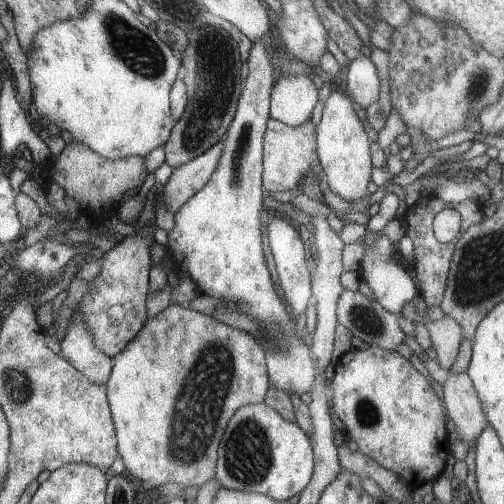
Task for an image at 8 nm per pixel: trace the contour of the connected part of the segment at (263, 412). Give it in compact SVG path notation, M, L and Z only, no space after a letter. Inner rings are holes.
M263 403L248 404L248 406L244 406L244 410L240 410L240 414L236 414L236 418L232 418L232 426L228 426L228 434L224 434L224 446L220 446L220 466L216 466L216 479L222 487L240 492L262 493L277 501L288 501L289 498L292 498L295 494L302 493L307 488L314 474L315 452L310 437L296 423L288 422L278 410L274 410L272 406L266 406Z

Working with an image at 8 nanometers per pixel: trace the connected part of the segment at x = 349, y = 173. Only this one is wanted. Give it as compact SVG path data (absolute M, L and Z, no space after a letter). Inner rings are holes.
M332 89L328 99L324 102L323 114L320 124L316 127L318 132L318 163L319 170L322 172L327 180L328 186L331 191L340 196L348 202L356 202L360 198L366 196L366 188L370 184L370 136L366 136L366 130L362 126L362 122L358 120L356 112L352 110L352 102L348 96L344 96L340 89Z

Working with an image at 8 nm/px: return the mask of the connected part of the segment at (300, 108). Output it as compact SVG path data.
M279 76L271 93L271 118L290 126L300 126L311 117L318 102L318 88L312 76Z

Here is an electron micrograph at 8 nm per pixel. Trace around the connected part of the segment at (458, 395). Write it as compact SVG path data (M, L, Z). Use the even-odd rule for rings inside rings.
M449 372L448 379L440 390L448 409L448 416L456 425L457 438L466 442L469 447L474 446L478 436L488 425L488 420L484 416L470 375L467 372Z

